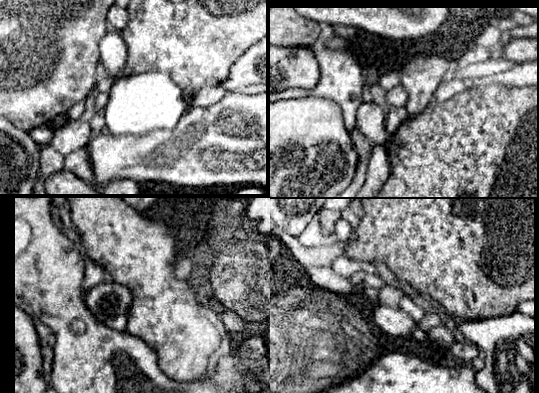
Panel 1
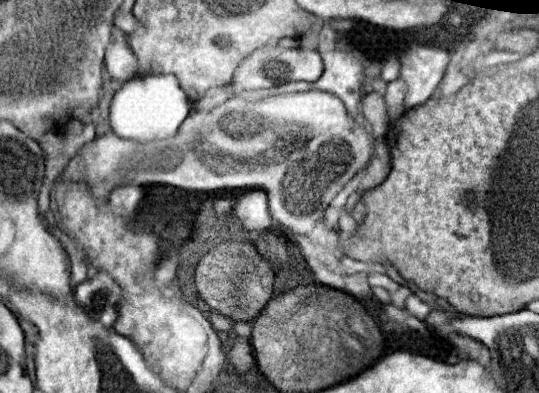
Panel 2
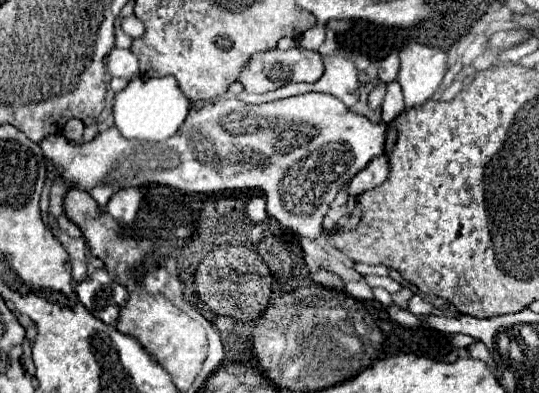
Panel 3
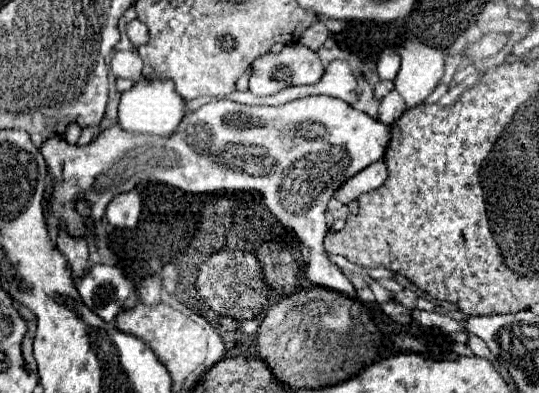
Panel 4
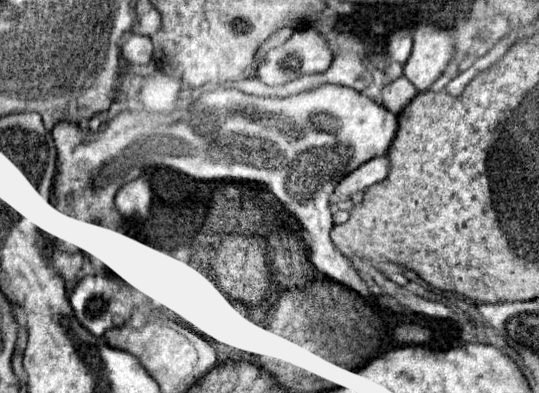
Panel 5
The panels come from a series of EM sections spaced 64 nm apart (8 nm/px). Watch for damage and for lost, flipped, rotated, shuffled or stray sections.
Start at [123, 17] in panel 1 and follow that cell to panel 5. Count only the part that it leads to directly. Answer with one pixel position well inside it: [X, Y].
[149, 25]

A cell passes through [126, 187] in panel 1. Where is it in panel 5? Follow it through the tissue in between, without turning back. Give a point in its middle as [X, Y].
[134, 201]

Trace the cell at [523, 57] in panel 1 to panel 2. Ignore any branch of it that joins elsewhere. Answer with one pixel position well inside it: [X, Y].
[522, 38]

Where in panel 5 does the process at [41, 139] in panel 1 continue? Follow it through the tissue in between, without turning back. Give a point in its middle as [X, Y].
[297, 151]

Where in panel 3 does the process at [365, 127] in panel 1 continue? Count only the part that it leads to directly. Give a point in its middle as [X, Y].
[376, 98]

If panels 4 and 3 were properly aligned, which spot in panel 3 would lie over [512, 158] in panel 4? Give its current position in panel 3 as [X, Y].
[512, 158]

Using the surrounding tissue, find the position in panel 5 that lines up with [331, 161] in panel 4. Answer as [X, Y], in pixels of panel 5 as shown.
[335, 154]

